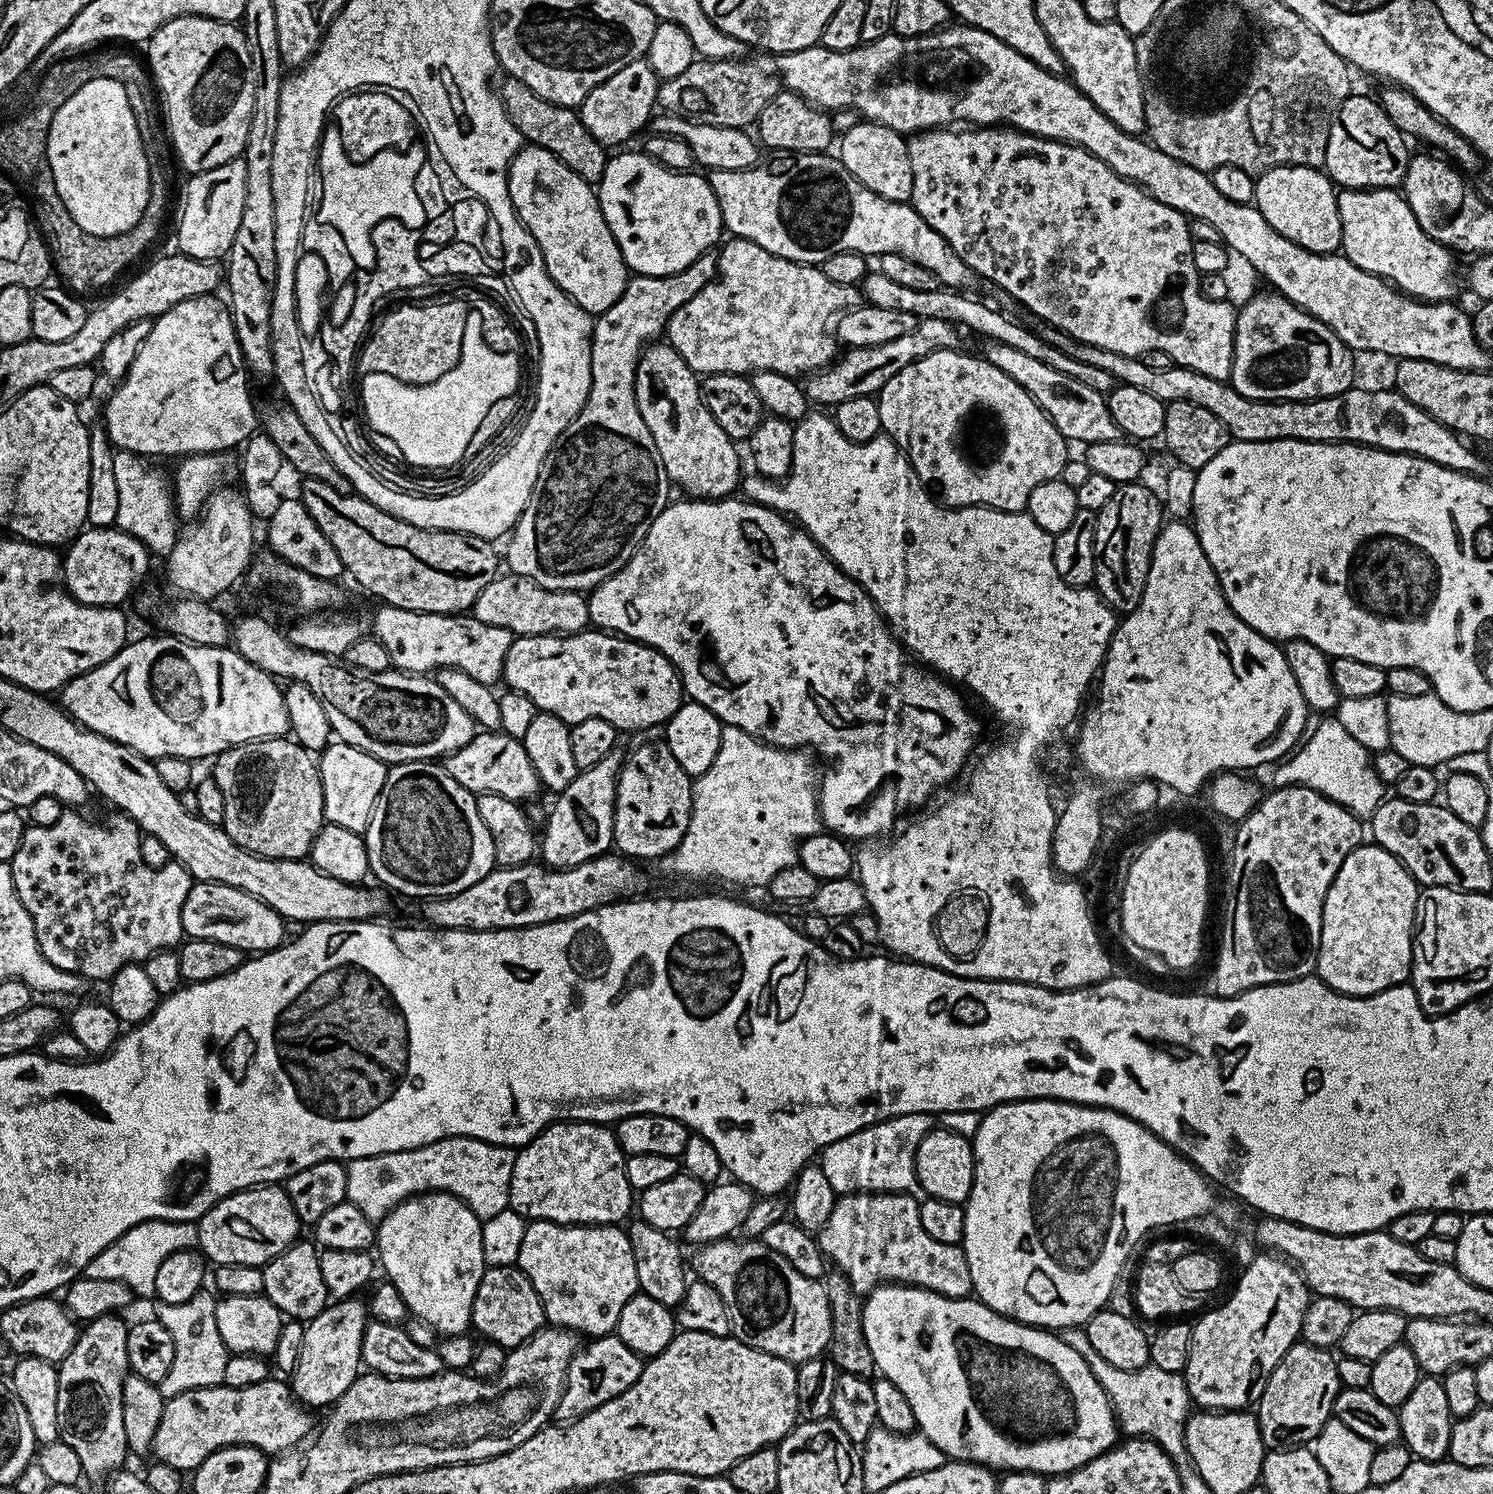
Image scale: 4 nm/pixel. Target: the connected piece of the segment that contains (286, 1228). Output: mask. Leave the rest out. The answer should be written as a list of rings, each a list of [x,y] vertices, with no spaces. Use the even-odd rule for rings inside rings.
[[[275,1183],[246,1188],[219,1200],[198,1221],[199,1251],[213,1265],[241,1264],[259,1268],[301,1239],[302,1223],[287,1192]]]

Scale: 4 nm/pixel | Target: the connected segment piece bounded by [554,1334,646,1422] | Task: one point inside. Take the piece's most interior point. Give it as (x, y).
(606, 1367)

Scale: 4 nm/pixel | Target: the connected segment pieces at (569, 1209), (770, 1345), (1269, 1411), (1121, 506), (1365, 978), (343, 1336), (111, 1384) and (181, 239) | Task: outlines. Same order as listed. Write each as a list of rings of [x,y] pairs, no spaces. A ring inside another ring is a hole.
[[[553,1122],[516,1152],[509,1209],[529,1221],[619,1225],[634,1212],[634,1190],[626,1178],[625,1159],[611,1127],[587,1122]]]
[[[729,1238],[705,1244],[696,1256],[695,1275],[705,1280],[722,1298],[728,1311],[731,1335],[746,1346],[762,1350],[766,1354],[790,1361],[799,1366],[802,1361],[823,1355],[831,1341],[831,1314],[827,1290],[820,1280],[799,1274],[782,1254],[770,1250],[760,1238]]]
[[[1303,1342],[1292,1344],[1290,1350],[1286,1350],[1286,1354],[1282,1354],[1278,1366],[1274,1366],[1274,1370],[1266,1382],[1266,1390],[1258,1401],[1260,1433],[1269,1449],[1302,1448],[1311,1445],[1315,1441],[1316,1435],[1322,1430],[1322,1426],[1326,1426],[1326,1422],[1333,1419],[1334,1398],[1338,1398],[1342,1385],[1336,1369],[1337,1357],[1332,1355],[1333,1353],[1327,1348],[1310,1346]]]
[[[1133,482],[1119,485],[1114,490],[1114,498],[1110,498],[1110,502],[1096,513],[1094,587],[1117,614],[1134,611],[1142,598],[1142,590],[1146,590],[1154,542],[1166,523],[1162,500],[1161,504],[1144,482]]]
[[[1361,843],[1342,862],[1322,906],[1322,938],[1316,963],[1319,979],[1344,996],[1373,996],[1405,983],[1412,975],[1412,941],[1417,916],[1418,885],[1412,874],[1379,844]]]
[[[363,1299],[338,1300],[329,1303],[314,1319],[304,1324],[302,1354],[298,1366],[290,1373],[292,1395],[309,1409],[327,1409],[356,1381],[362,1372],[363,1334],[370,1321],[368,1305]]]
[[[120,1314],[111,1316],[103,1316],[97,1320],[89,1320],[83,1325],[78,1342],[74,1344],[74,1350],[70,1350],[70,1354],[66,1354],[66,1358],[58,1366],[58,1420],[60,1422],[60,1439],[66,1446],[70,1446],[70,1450],[74,1450],[74,1454],[78,1454],[78,1458],[82,1462],[85,1473],[92,1474],[97,1472],[98,1475],[107,1477],[109,1474],[115,1473],[117,1470],[125,1467],[124,1459],[129,1459],[128,1439],[126,1438],[126,1426],[123,1422],[124,1399],[122,1398],[122,1390],[124,1389],[124,1380],[130,1374],[128,1367],[128,1354],[126,1352],[126,1338],[128,1337],[129,1325],[124,1324],[125,1317]]]
[[[237,158],[222,166],[214,166],[214,170],[197,172],[187,177],[188,185],[184,188],[184,209],[180,212],[180,225],[176,228],[176,244],[181,253],[199,260],[219,261],[227,257],[230,246],[234,242],[234,234],[238,231],[238,222],[242,219],[242,206],[246,199],[246,166],[243,159]]]

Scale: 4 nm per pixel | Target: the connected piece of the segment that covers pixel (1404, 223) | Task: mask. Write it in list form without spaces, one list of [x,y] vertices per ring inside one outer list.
[[[1346,188],[1337,191],[1338,218],[1342,222],[1342,255],[1354,266],[1399,288],[1415,300],[1448,302],[1456,292],[1452,277],[1453,253],[1432,240],[1418,226],[1414,210],[1399,191],[1390,188]]]

